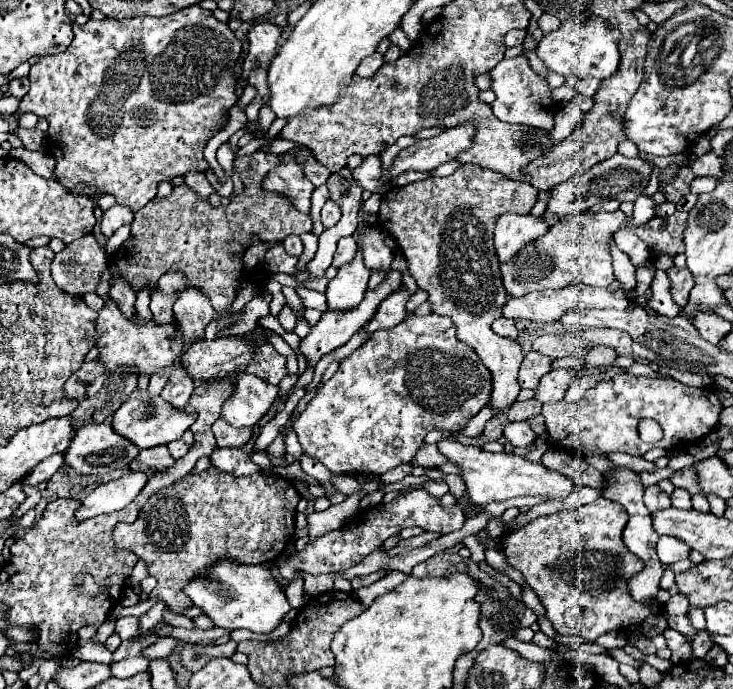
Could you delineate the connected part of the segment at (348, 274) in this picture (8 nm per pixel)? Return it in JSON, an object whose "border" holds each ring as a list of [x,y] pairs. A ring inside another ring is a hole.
{"border":[[[358,252],[354,262],[342,266],[334,280],[328,282],[326,298],[328,298],[328,310],[352,310],[356,308],[366,294],[366,284],[370,278],[370,270],[362,262],[362,254]]]}

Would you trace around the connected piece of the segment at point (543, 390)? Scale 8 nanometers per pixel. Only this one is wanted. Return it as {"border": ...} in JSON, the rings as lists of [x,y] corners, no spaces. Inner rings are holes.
{"border":[[[552,370],[546,376],[542,376],[534,398],[542,404],[562,400],[572,380],[574,380],[574,374],[570,370]]]}

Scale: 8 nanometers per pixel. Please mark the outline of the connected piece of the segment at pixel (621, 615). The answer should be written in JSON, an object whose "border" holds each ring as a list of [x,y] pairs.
{"border":[[[598,498],[596,502],[580,508],[562,510],[550,516],[530,520],[526,526],[510,530],[500,538],[510,566],[516,568],[524,576],[526,584],[538,594],[540,602],[546,608],[546,616],[558,634],[582,634],[586,640],[594,642],[606,632],[626,630],[630,624],[644,622],[646,616],[660,612],[658,600],[656,608],[648,610],[646,606],[634,602],[626,592],[628,578],[632,578],[642,568],[642,562],[634,554],[630,554],[626,544],[622,542],[622,530],[626,528],[626,520],[626,510],[620,504]]]}

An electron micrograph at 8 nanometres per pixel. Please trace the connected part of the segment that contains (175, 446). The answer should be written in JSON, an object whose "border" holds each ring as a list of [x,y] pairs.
{"border":[[[186,432],[182,438],[170,442],[170,444],[168,444],[168,450],[170,450],[170,454],[172,454],[174,458],[182,458],[182,456],[188,452],[190,446],[192,446],[192,432]]]}

